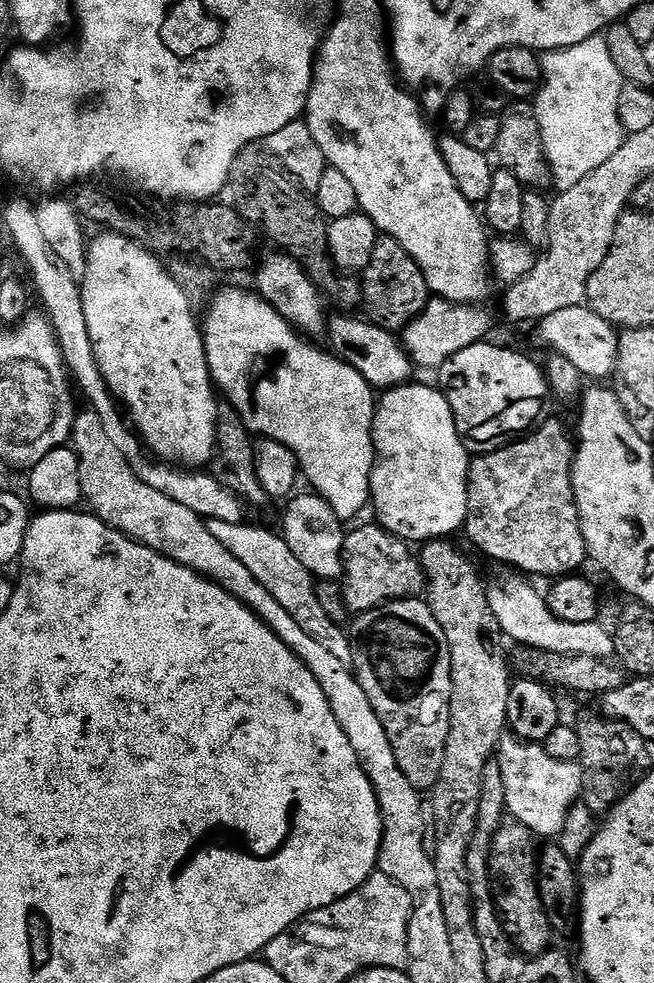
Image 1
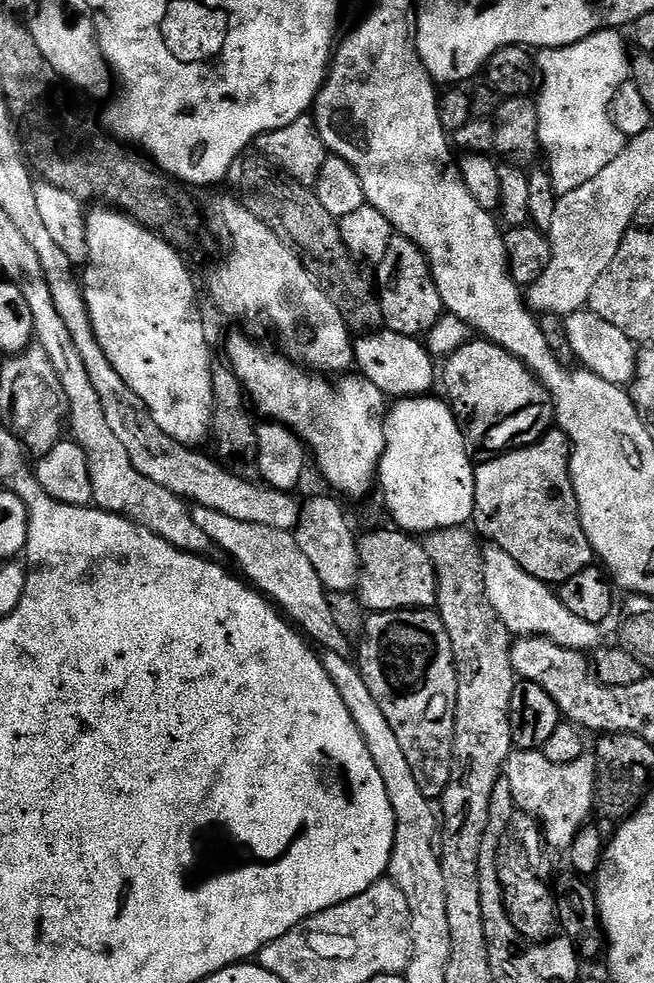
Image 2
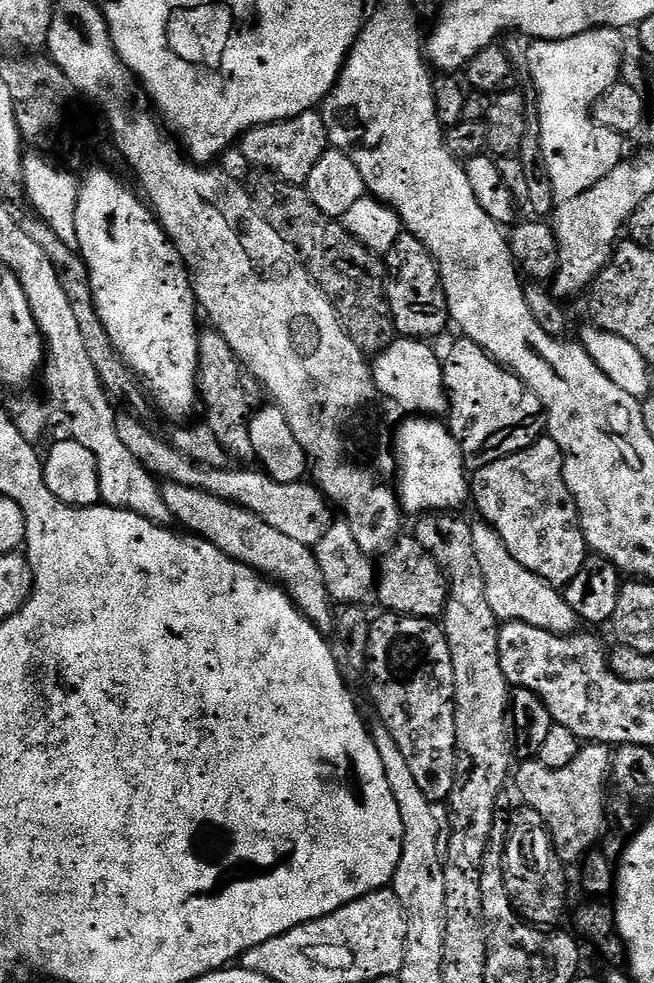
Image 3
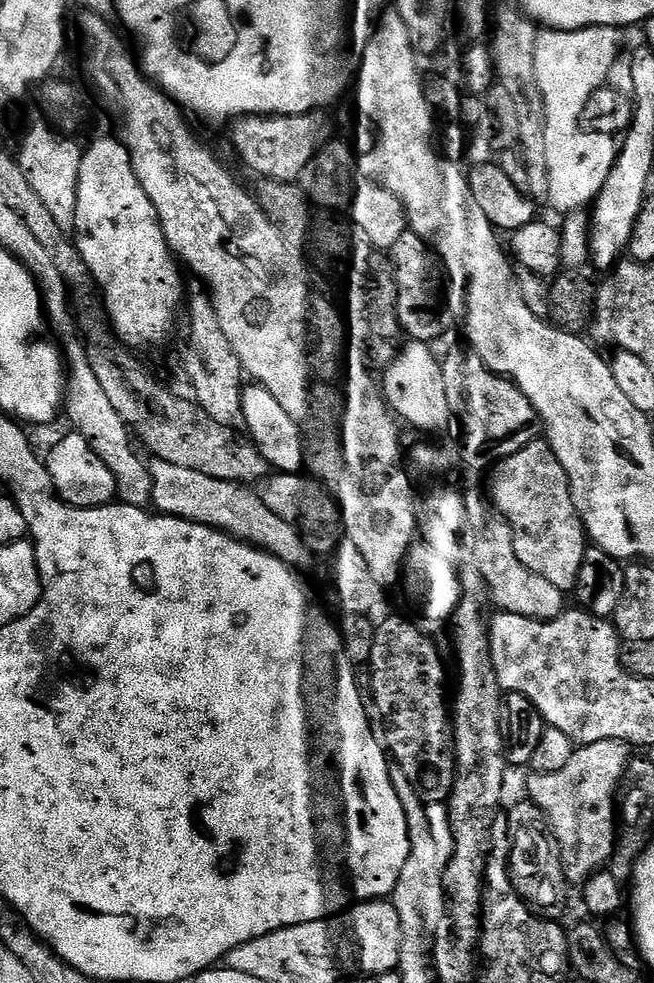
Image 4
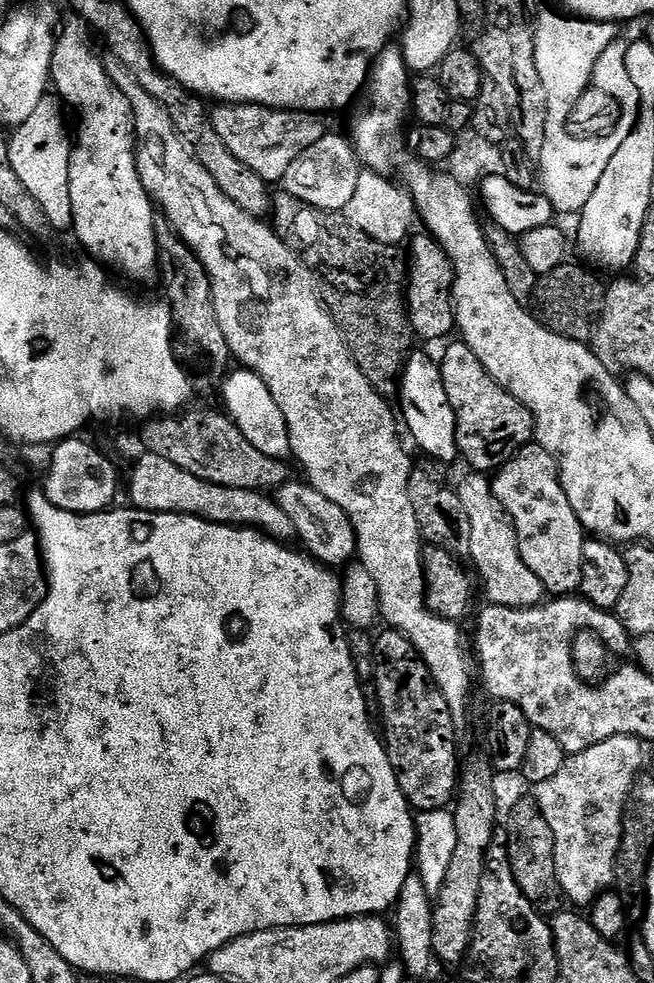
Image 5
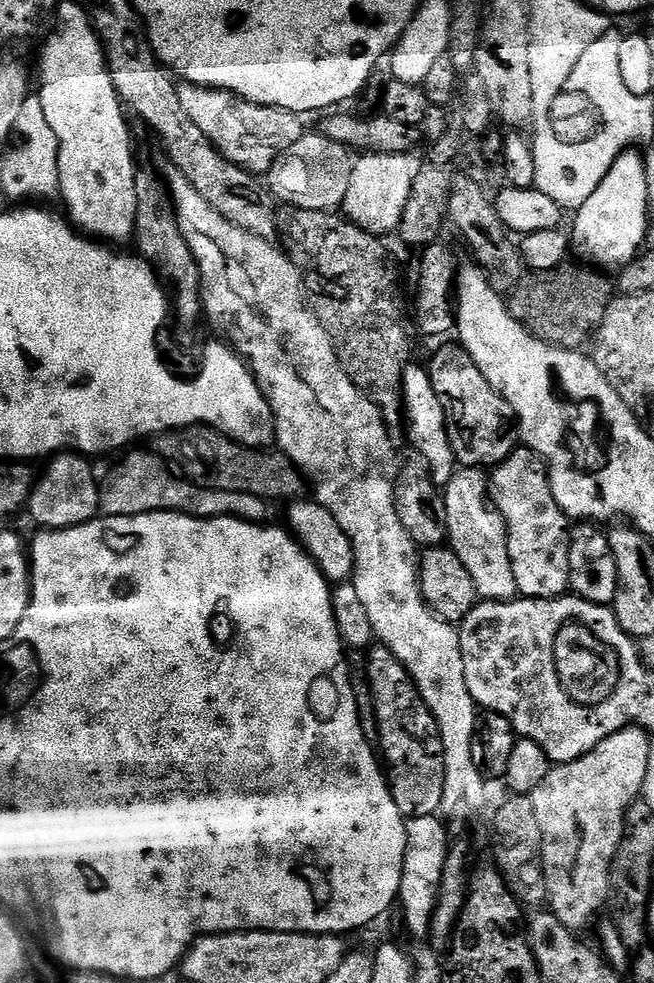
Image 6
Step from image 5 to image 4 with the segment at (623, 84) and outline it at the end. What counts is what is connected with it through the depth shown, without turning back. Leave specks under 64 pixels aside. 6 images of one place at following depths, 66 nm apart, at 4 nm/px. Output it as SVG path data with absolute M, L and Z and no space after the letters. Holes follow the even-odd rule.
M579 28L573 32L540 30L536 33L534 68L542 98L545 100L546 160L550 176L548 206L560 212L559 214L581 211L595 201L614 166L616 152L614 148L610 149L614 143L613 137L583 136L580 115L586 102L590 102L594 93L607 84L625 94L631 93L630 59L625 55L616 60L616 55L620 52L620 36L622 32L619 28Z

